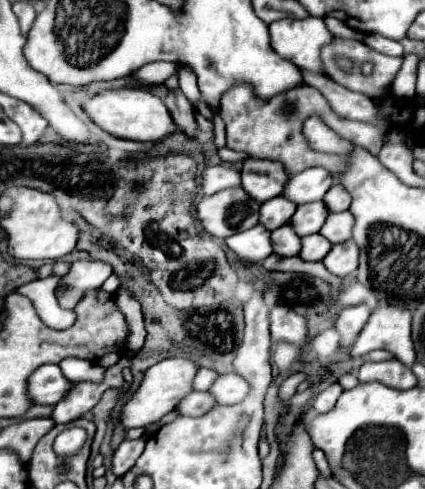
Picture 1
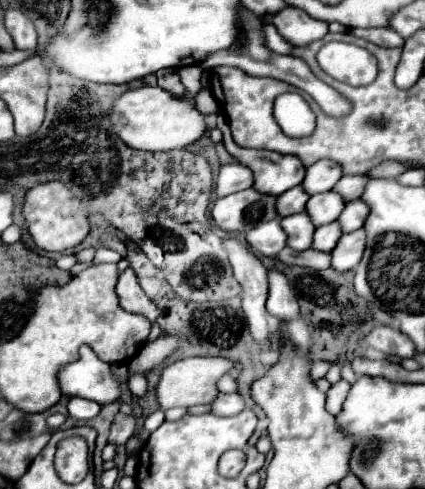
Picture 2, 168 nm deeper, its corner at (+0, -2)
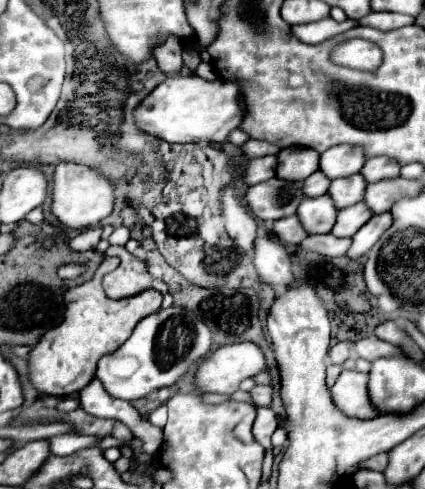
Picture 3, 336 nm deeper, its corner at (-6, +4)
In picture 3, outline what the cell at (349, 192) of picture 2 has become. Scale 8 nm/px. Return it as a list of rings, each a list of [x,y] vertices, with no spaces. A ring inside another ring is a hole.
[[[372,157],[366,161],[366,165],[360,171],[368,183],[376,183],[382,179],[392,179],[400,175],[400,163],[392,157]]]

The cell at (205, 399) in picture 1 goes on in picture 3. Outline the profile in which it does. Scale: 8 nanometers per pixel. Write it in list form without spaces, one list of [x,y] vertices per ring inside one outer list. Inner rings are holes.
[[[256,385],[252,389],[252,399],[256,405],[268,407],[272,403],[272,387],[270,385]]]

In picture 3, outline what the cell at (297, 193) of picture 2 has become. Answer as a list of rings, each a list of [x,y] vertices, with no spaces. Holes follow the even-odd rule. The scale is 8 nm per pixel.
[[[316,171],[316,173],[312,173],[312,175],[304,181],[304,195],[306,195],[306,197],[326,195],[326,193],[328,193],[328,185],[330,185],[330,179],[324,177],[322,171]]]

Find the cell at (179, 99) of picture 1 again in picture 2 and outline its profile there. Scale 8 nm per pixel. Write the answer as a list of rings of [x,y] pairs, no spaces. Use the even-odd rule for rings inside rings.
[[[162,69],[156,73],[158,77],[158,87],[162,87],[164,91],[172,93],[174,97],[182,99],[186,95],[186,89],[184,85],[180,83],[180,75],[178,75],[178,69]]]

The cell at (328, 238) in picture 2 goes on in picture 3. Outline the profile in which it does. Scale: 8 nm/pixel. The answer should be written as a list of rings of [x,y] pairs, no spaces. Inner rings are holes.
[[[364,201],[350,205],[346,209],[338,211],[338,219],[336,225],[332,229],[332,235],[336,237],[352,237],[374,213],[368,209],[368,205],[364,205]]]

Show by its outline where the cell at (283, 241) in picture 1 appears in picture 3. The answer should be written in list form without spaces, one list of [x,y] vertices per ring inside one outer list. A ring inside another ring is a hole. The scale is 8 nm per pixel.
[[[328,195],[316,197],[316,199],[306,197],[298,207],[298,217],[310,235],[330,233],[332,225],[336,223],[336,215],[338,215],[338,209],[332,197]]]

